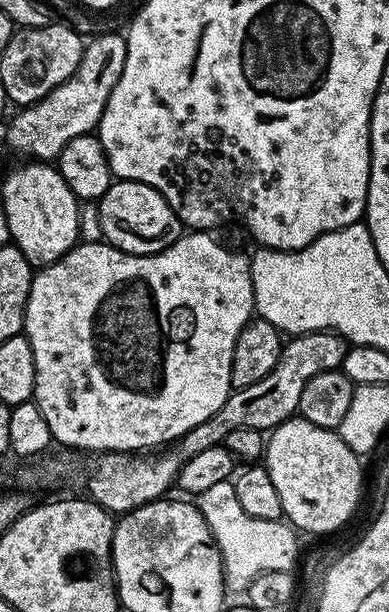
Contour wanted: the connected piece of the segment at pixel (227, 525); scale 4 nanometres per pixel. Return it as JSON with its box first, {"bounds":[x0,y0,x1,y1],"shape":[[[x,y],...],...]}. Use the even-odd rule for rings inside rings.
{"bounds":[195,480,297,590],"shape":[[[232,480],[215,483],[203,491],[195,501],[198,511],[209,524],[213,541],[221,552],[221,562],[225,568],[225,583],[230,590],[248,590],[255,578],[271,571],[290,572],[297,561],[297,537],[292,525],[284,520],[255,519],[247,515],[235,495]]]}

